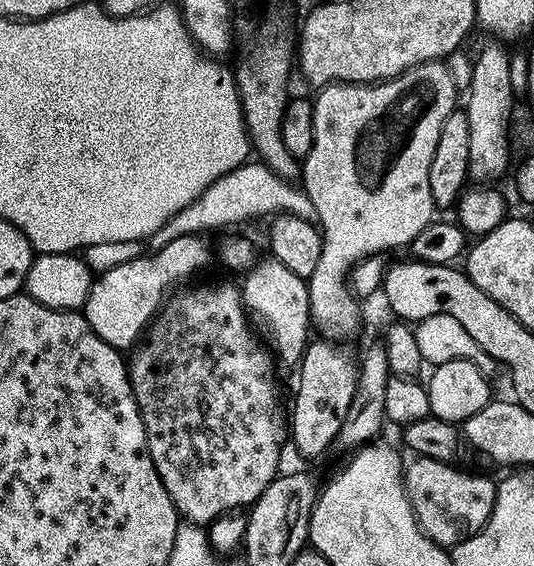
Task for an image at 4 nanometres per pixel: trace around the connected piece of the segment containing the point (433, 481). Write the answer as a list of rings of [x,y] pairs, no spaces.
[[[418,457],[414,461],[404,471],[406,495],[414,506],[419,527],[429,535],[430,540],[443,549],[452,549],[468,537],[480,533],[494,512],[494,502],[498,496],[495,480],[457,471],[460,470],[457,466],[441,463],[440,460]]]

